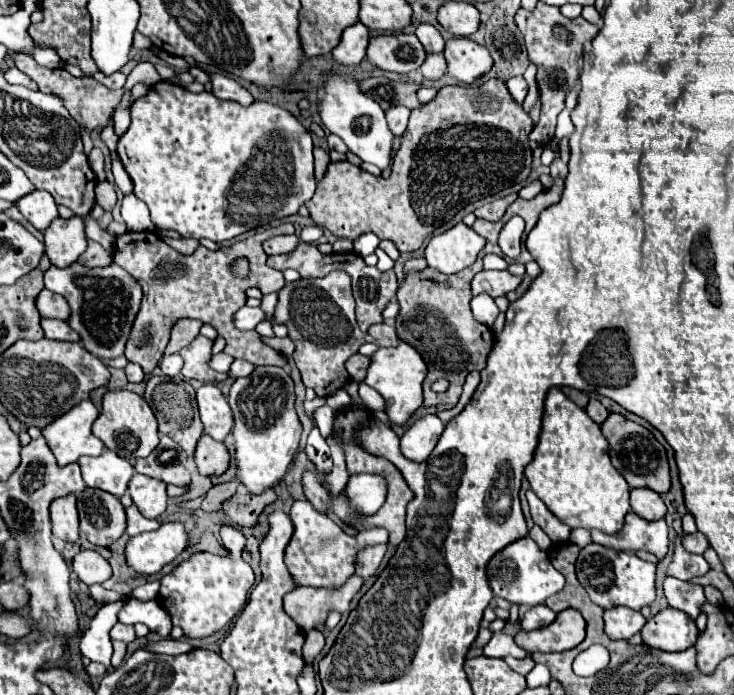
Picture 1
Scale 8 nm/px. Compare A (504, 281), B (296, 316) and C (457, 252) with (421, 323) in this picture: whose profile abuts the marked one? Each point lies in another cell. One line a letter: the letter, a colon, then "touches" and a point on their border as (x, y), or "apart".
A: touches (471, 283)
B: touches (396, 335)
C: touches (469, 265)

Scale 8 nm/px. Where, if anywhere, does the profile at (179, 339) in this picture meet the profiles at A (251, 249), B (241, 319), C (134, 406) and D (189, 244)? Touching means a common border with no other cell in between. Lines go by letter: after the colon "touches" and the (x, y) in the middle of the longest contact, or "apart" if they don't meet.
A: touches (175, 323)
B: apart
C: apart
D: apart

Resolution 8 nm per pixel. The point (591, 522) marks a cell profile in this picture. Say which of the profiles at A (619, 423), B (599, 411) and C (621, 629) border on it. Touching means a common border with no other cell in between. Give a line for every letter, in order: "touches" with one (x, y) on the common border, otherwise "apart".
A: touches (610, 458)
B: touches (591, 417)
C: apart

